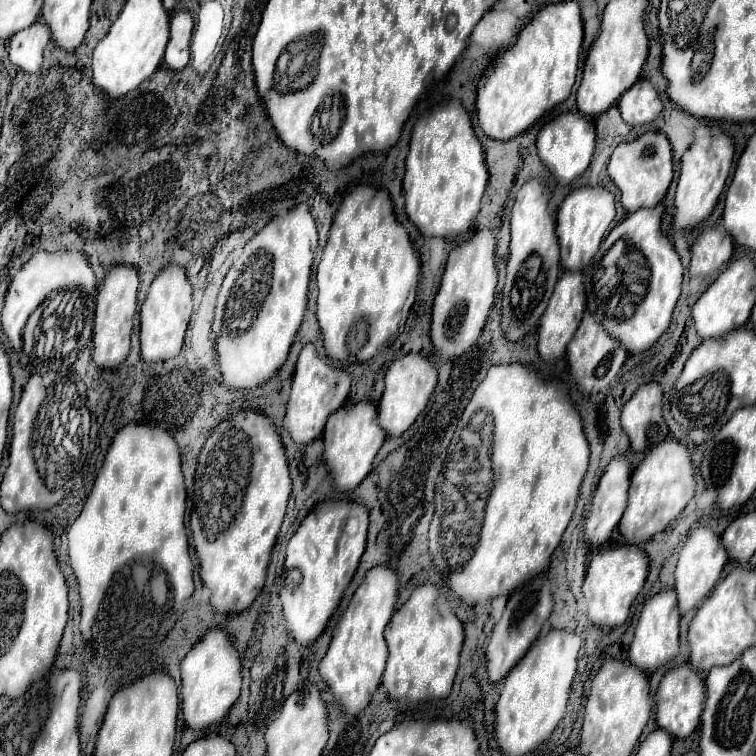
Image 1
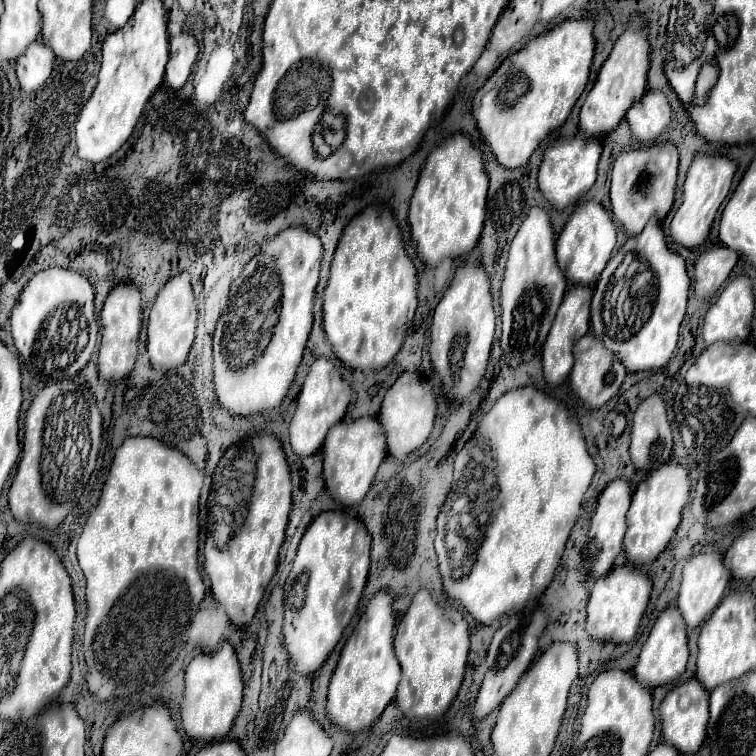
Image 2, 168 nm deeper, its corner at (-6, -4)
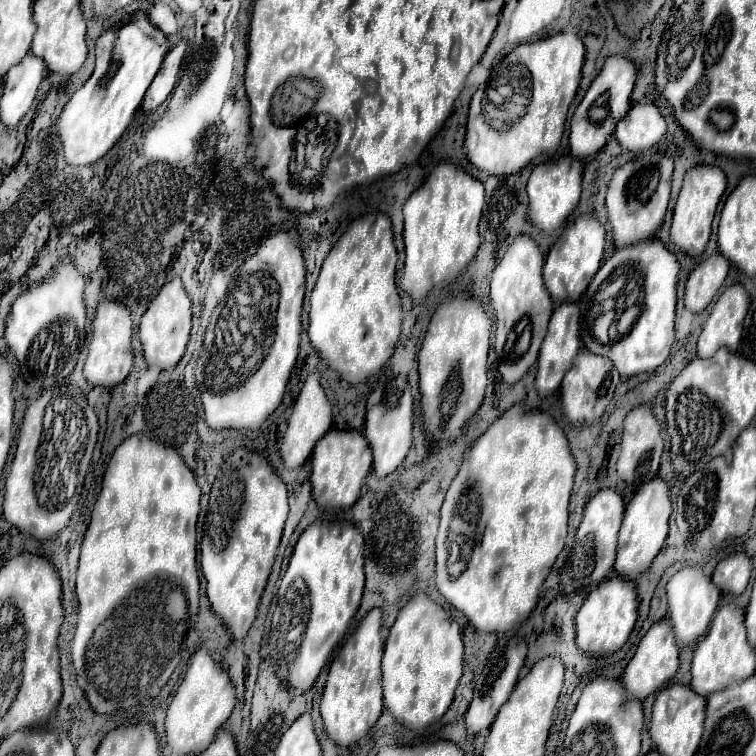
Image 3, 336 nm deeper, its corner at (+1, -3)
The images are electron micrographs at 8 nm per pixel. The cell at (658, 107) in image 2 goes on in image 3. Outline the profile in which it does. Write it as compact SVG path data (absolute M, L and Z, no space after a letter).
M632 105L628 115L616 125L616 139L624 151L644 151L666 133L666 121L654 105Z

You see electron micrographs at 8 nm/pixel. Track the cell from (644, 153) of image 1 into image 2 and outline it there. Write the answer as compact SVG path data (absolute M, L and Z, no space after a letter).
M671 142L629 150L615 160L611 176L611 212L629 236L641 234L649 218L655 216L657 220L663 220L669 214L675 198L677 164L679 152Z

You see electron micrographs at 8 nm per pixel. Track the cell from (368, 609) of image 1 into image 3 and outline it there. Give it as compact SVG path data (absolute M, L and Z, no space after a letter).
M372 609L356 627L352 635L352 643L344 643L328 669L328 679L324 685L322 701L320 701L320 715L328 737L338 745L352 745L362 739L368 729L378 721L384 709L382 697L382 613L380 609Z

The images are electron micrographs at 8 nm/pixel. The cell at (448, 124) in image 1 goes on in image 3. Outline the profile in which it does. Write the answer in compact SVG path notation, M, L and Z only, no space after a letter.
M440 161L426 181L410 195L404 205L406 267L402 287L414 301L426 297L426 293L438 283L454 281L474 259L480 245L478 223L482 207L482 183L466 171L456 169L450 161Z

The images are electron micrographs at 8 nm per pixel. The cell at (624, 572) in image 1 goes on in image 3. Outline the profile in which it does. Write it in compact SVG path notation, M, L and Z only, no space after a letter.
M614 575L604 579L584 601L576 615L576 645L590 653L614 653L618 651L634 629L638 619L638 593L630 579Z

